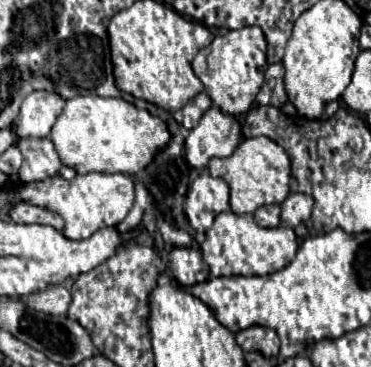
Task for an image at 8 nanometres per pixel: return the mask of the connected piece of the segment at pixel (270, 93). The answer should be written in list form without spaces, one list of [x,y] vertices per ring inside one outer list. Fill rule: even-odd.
[[[280,63],[270,65],[266,69],[266,81],[256,97],[259,105],[272,105],[272,107],[280,108],[286,103],[286,91],[284,91],[282,77],[284,77],[284,67]]]

